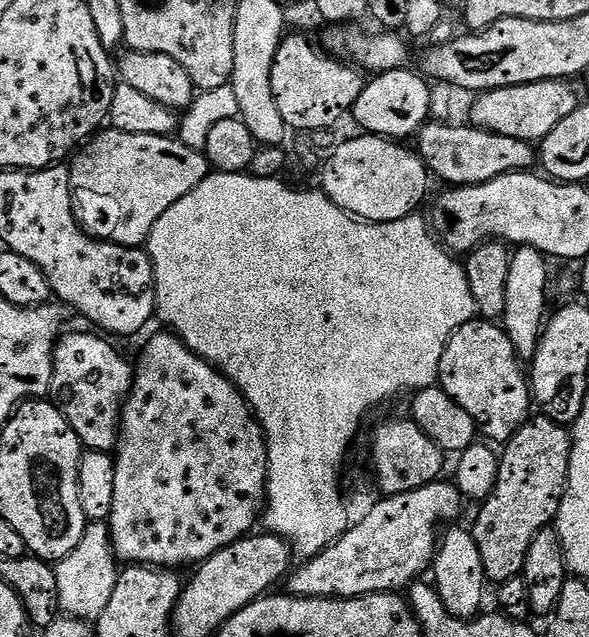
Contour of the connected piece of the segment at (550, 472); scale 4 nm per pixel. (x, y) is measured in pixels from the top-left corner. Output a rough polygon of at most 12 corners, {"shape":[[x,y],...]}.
{"shape":[[532,416],[502,446],[473,532],[488,582],[558,518],[571,435]]}

